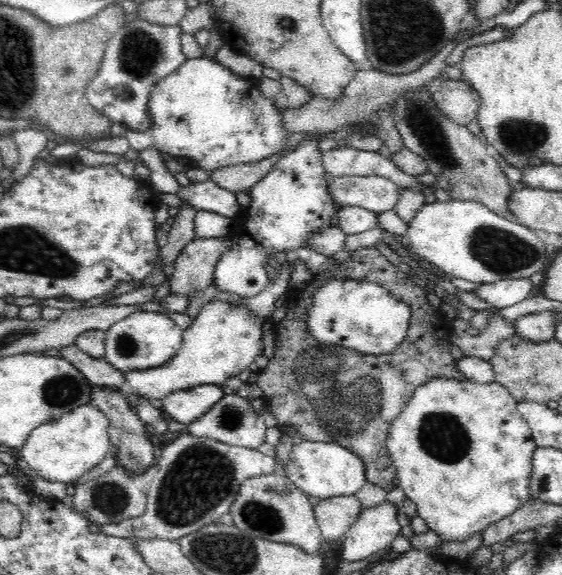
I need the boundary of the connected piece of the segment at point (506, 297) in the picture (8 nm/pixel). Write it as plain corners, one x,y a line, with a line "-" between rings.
504,279
478,284
472,292
493,307
507,308
524,301
534,291
530,279

